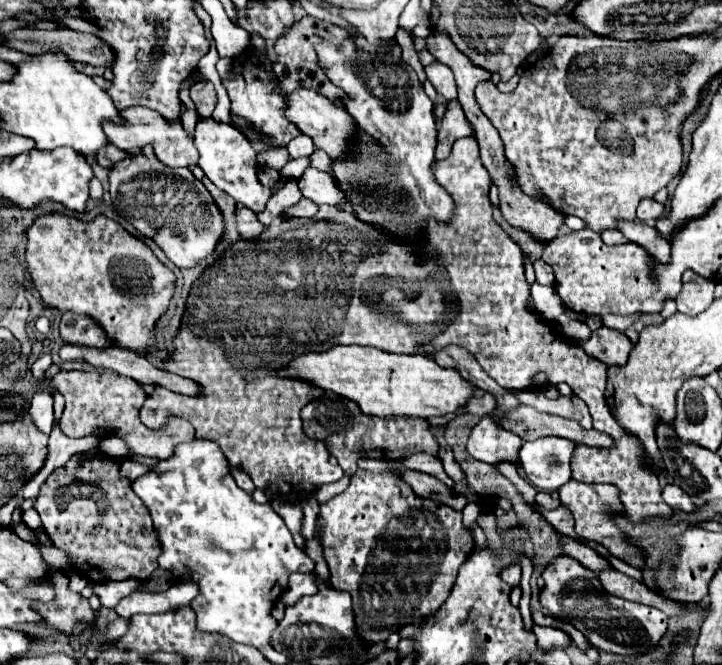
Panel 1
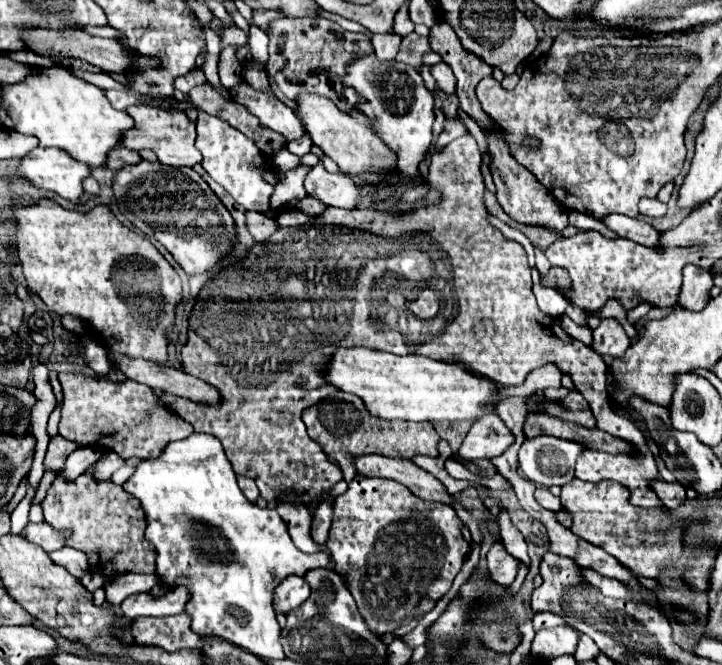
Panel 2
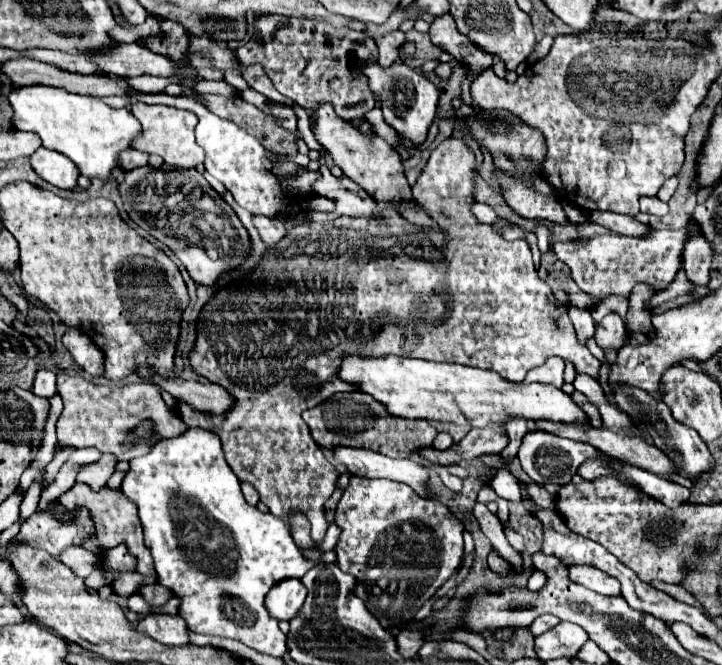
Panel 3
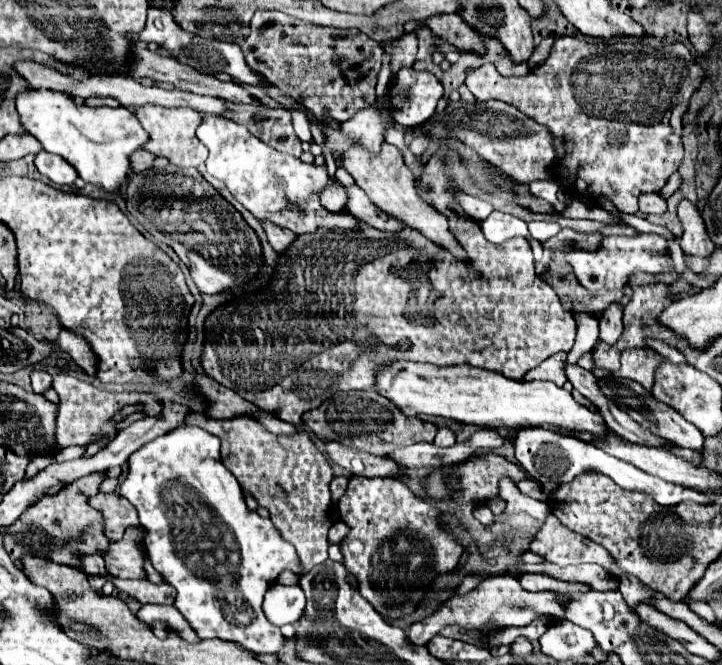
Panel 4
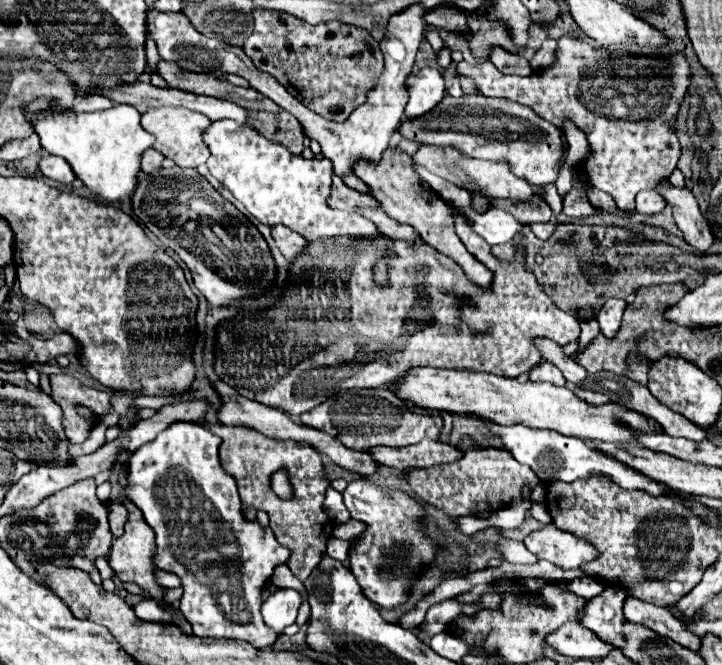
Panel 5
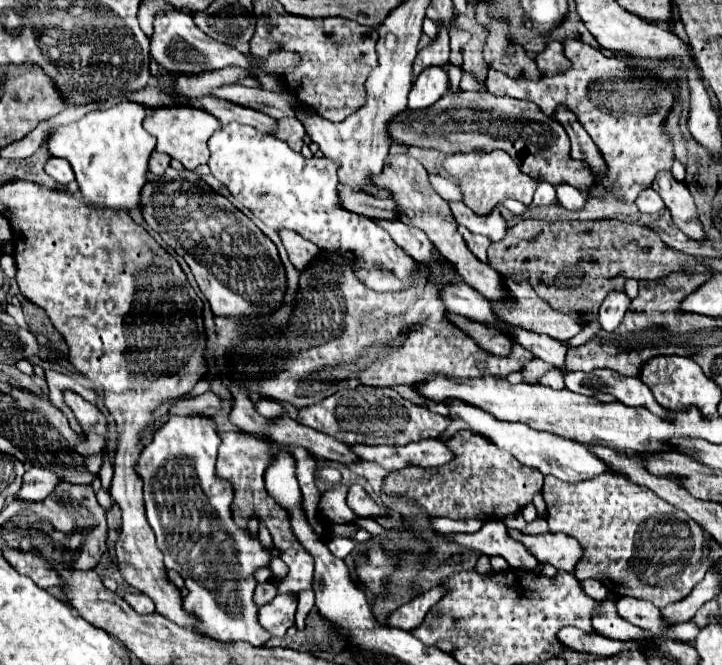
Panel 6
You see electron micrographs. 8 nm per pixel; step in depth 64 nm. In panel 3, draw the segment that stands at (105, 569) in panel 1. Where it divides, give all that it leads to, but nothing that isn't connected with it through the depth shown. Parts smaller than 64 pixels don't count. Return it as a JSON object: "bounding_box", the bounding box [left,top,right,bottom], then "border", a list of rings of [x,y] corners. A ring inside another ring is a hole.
{"bounding_box":[50,482,154,576],"border":[[[76,482],[70,490],[66,490],[64,494],[60,494],[58,498],[54,498],[50,502],[50,510],[54,514],[56,520],[60,522],[68,522],[72,518],[76,518],[76,512],[78,508],[86,508],[90,512],[90,518],[94,522],[94,536],[88,536],[84,538],[82,546],[86,550],[104,550],[104,548],[94,548],[94,546],[120,546],[120,544],[126,544],[128,546],[128,552],[136,558],[136,570],[142,574],[142,576],[154,576],[154,568],[152,568],[152,556],[148,552],[148,548],[144,546],[144,540],[142,540],[142,524],[140,524],[140,518],[138,518],[138,512],[136,512],[136,504],[132,504],[132,500],[128,500],[120,490],[112,490],[108,486],[100,488],[98,492],[92,492],[88,484],[84,482]],[[56,506],[62,506],[64,512],[58,514],[56,512]],[[150,562],[150,564],[148,564]]]}

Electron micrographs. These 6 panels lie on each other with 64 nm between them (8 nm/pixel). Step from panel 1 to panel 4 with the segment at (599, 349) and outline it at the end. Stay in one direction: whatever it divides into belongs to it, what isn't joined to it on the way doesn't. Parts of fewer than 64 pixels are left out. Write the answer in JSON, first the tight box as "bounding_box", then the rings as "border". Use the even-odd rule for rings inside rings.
{"bounding_box":[598,304,622,344],"border":[[[610,304],[600,318],[600,336],[598,340],[604,344],[616,344],[622,334],[622,308],[620,304]]]}

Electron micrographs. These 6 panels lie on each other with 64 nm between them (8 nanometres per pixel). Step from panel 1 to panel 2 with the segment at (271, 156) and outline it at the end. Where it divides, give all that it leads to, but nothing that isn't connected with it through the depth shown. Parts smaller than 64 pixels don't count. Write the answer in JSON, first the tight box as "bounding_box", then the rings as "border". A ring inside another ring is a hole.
{"bounding_box":[270,148,300,172],"border":[[[284,148],[284,150],[278,150],[276,154],[272,154],[270,160],[272,160],[272,164],[274,164],[280,172],[292,170],[292,168],[296,168],[296,166],[300,164],[300,158],[294,156],[294,154],[290,154],[286,148]]]}

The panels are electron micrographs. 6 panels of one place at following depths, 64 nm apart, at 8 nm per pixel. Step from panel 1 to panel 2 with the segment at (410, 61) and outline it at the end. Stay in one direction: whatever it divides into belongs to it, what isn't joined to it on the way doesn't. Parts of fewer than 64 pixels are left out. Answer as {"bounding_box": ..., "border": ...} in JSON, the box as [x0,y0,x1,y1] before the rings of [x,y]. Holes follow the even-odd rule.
{"bounding_box":[394,4,414,36],"border":[[[404,4],[404,8],[400,10],[400,14],[396,14],[396,24],[394,24],[394,32],[398,36],[408,36],[414,30],[414,24],[408,20],[408,4]]]}

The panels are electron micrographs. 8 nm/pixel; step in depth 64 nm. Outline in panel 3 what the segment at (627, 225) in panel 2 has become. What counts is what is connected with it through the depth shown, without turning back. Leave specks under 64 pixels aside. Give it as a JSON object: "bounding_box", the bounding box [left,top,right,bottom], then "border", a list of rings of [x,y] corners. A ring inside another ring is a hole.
{"bounding_box":[588,212,650,238],"border":[[[592,212],[588,214],[592,222],[616,232],[616,234],[624,234],[624,236],[638,236],[644,238],[650,232],[648,224],[638,222],[636,218],[624,216],[624,214],[616,214],[616,212]]]}

